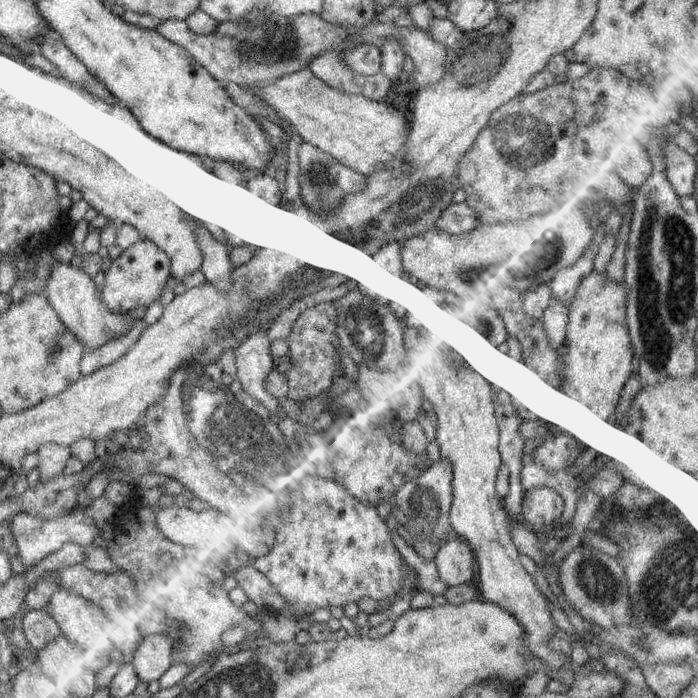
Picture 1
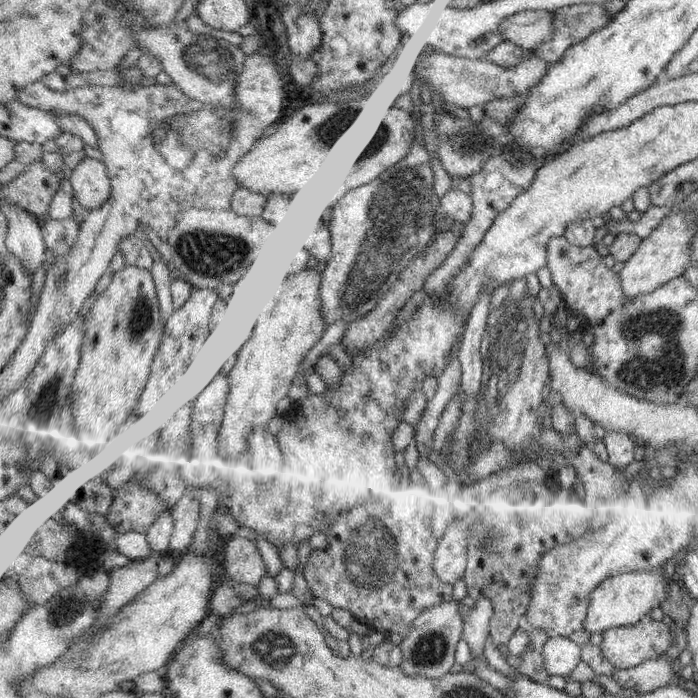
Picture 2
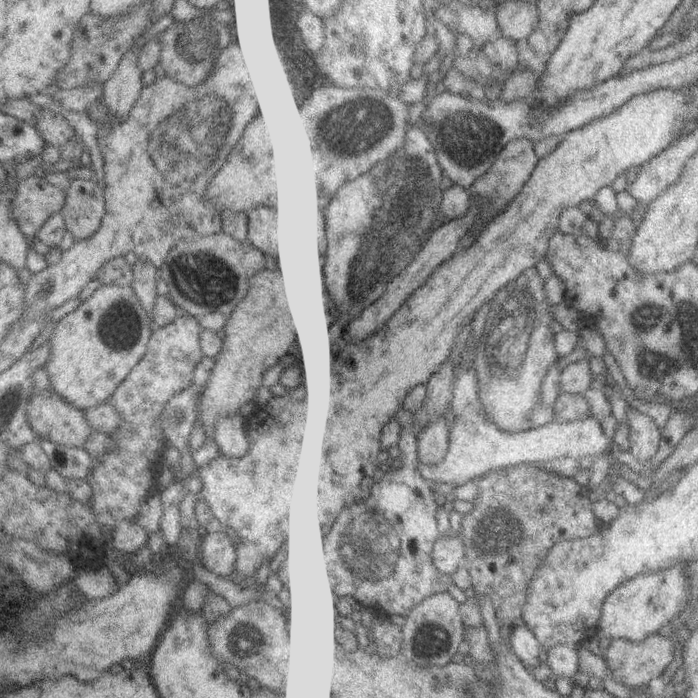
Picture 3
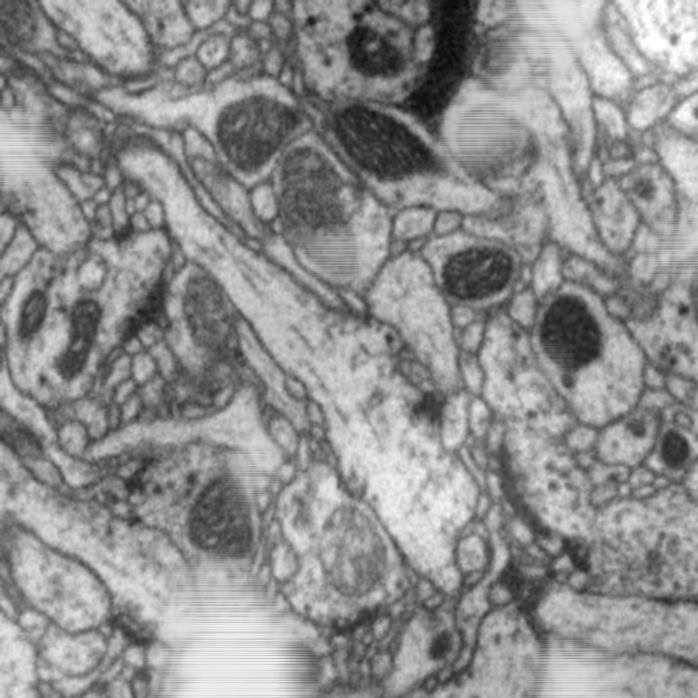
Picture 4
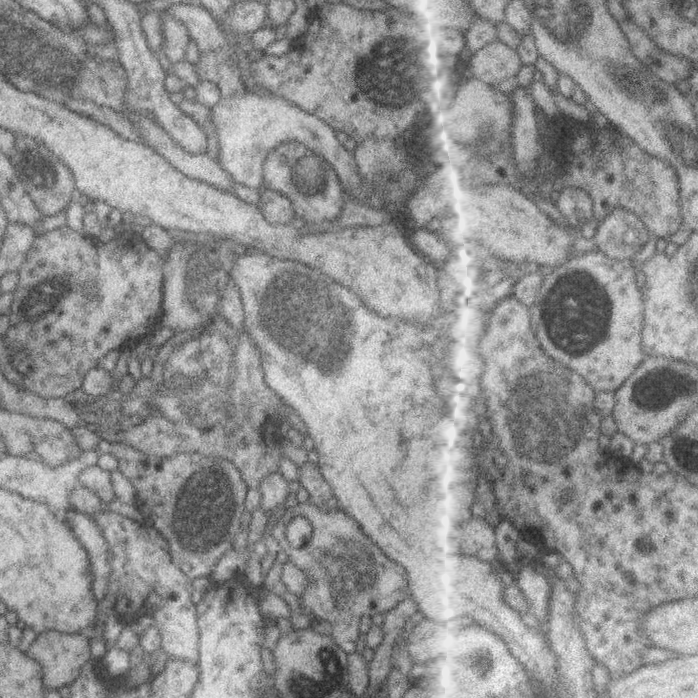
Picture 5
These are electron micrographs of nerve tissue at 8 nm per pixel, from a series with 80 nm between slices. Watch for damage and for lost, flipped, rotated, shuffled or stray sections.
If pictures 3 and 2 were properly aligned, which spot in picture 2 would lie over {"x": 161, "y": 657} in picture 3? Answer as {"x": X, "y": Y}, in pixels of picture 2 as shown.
{"x": 175, "y": 667}

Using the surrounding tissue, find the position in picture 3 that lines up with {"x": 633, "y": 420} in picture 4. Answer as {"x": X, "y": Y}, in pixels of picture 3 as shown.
{"x": 44, "y": 395}

